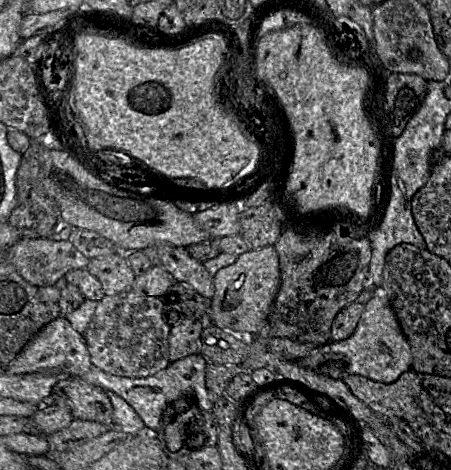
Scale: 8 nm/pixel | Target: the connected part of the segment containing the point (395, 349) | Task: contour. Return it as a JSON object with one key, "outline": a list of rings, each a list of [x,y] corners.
{"outline":[[[378,287],[364,305],[364,310],[353,334],[341,341],[330,341],[316,347],[299,364],[333,379],[349,374],[364,376],[376,382],[392,383],[411,369],[412,355],[409,343],[389,303],[385,291]]]}

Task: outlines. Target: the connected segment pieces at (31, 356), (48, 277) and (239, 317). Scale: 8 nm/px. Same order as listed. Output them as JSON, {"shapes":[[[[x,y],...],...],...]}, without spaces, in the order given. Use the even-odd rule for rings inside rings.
{"shapes":[[[[61,316],[44,326],[12,360],[5,371],[12,375],[30,374],[45,371],[61,371],[81,378],[92,366],[85,339],[70,322]]],[[[24,238],[14,244],[8,255],[17,272],[29,284],[37,287],[53,286],[68,271],[85,269],[89,259],[78,251],[70,241],[51,240],[49,238]]],[[[273,245],[239,255],[233,264],[221,268],[213,276],[215,291],[210,299],[208,323],[232,334],[264,334],[280,283],[279,258]]]]}

